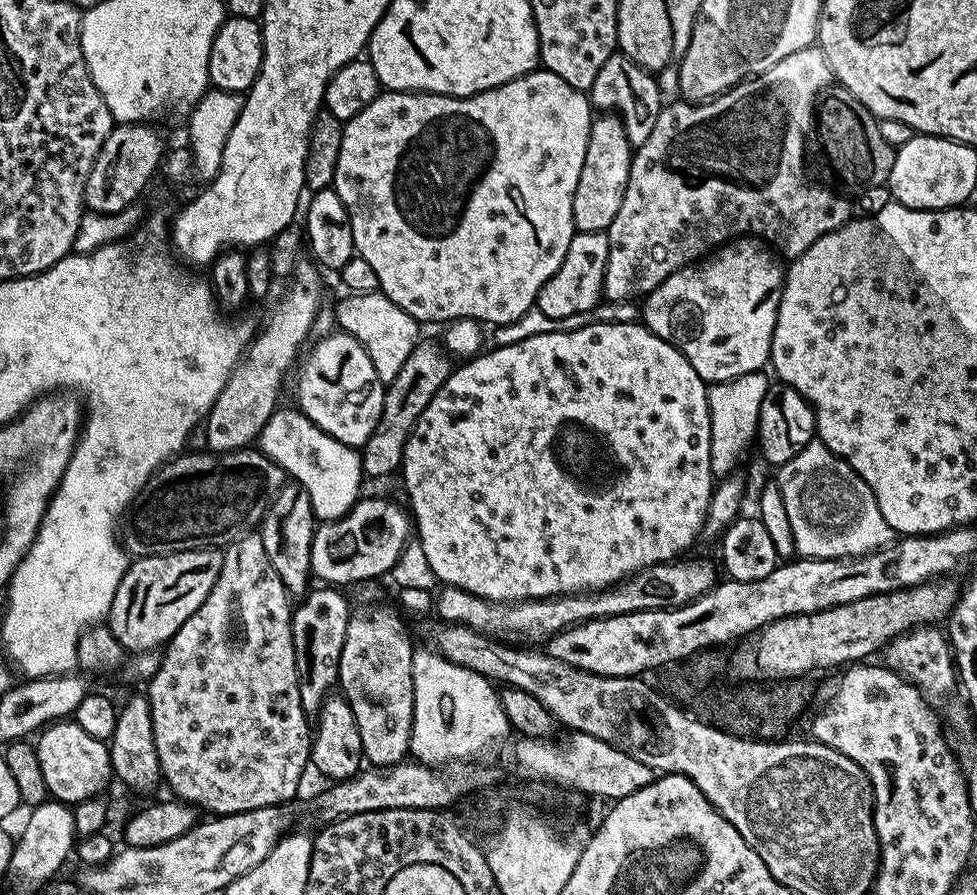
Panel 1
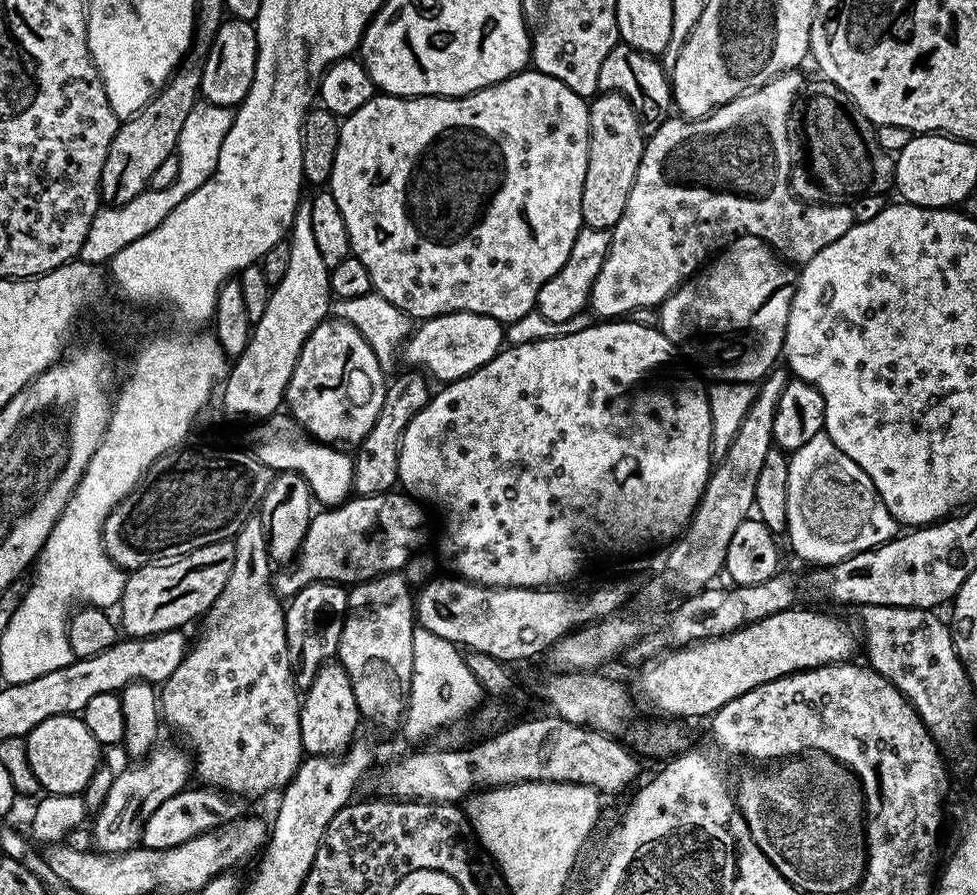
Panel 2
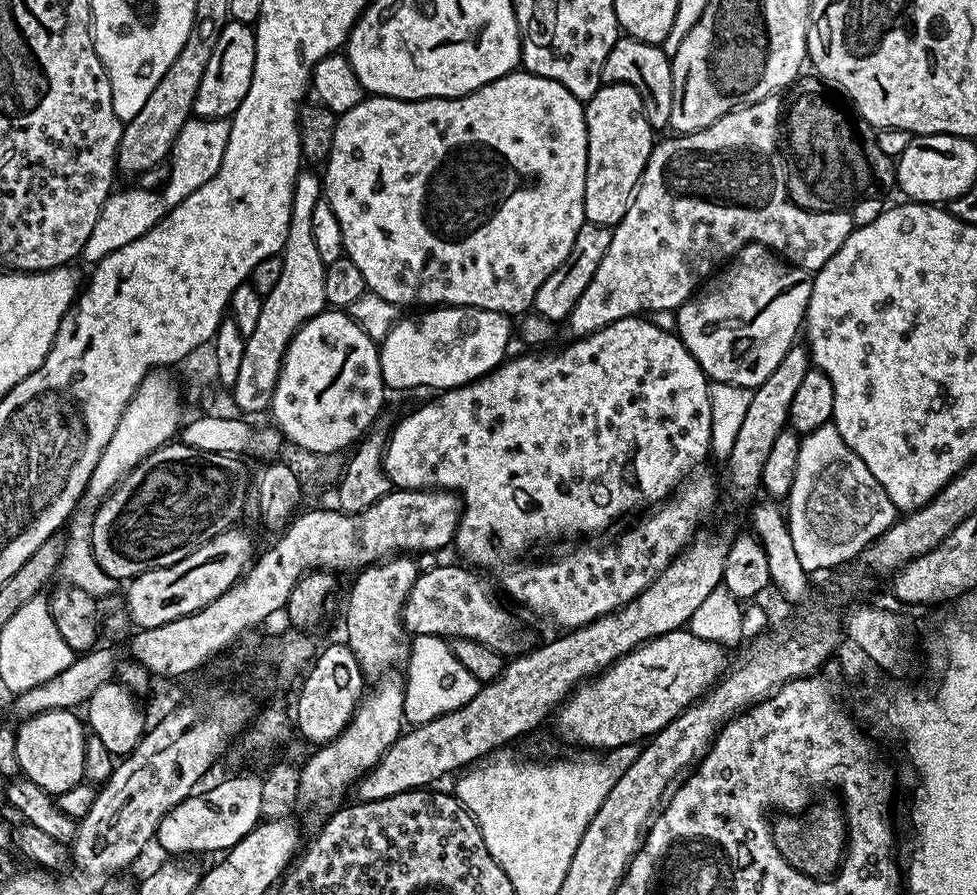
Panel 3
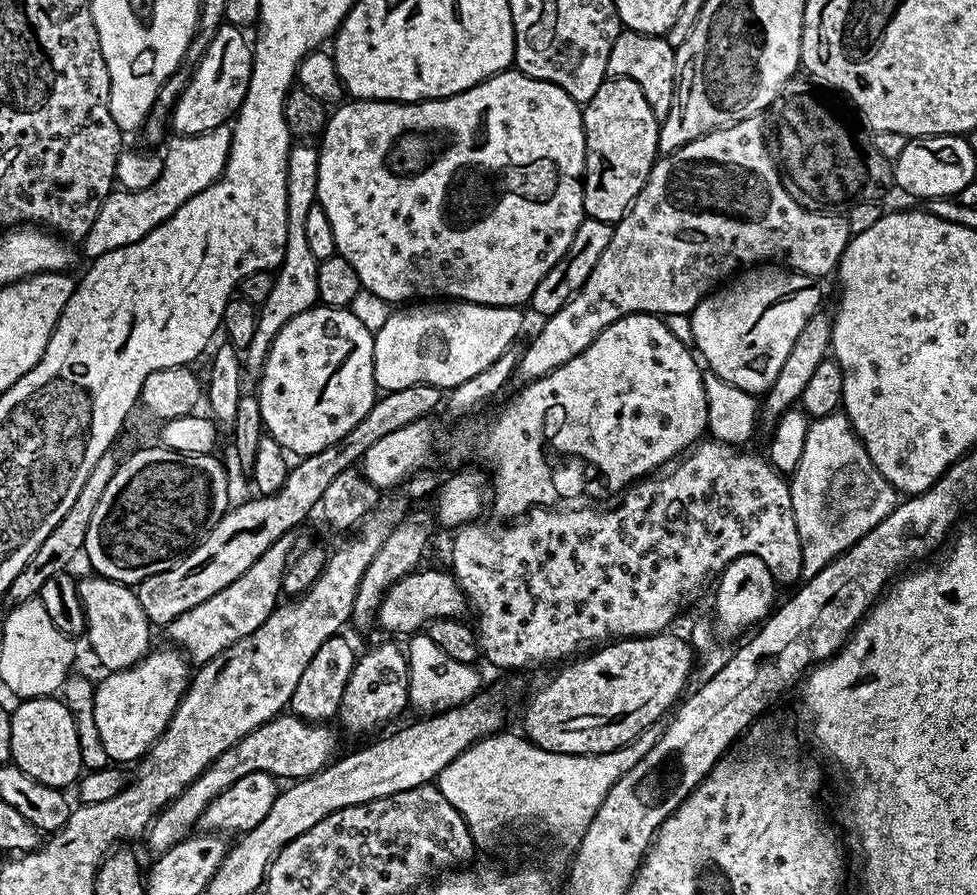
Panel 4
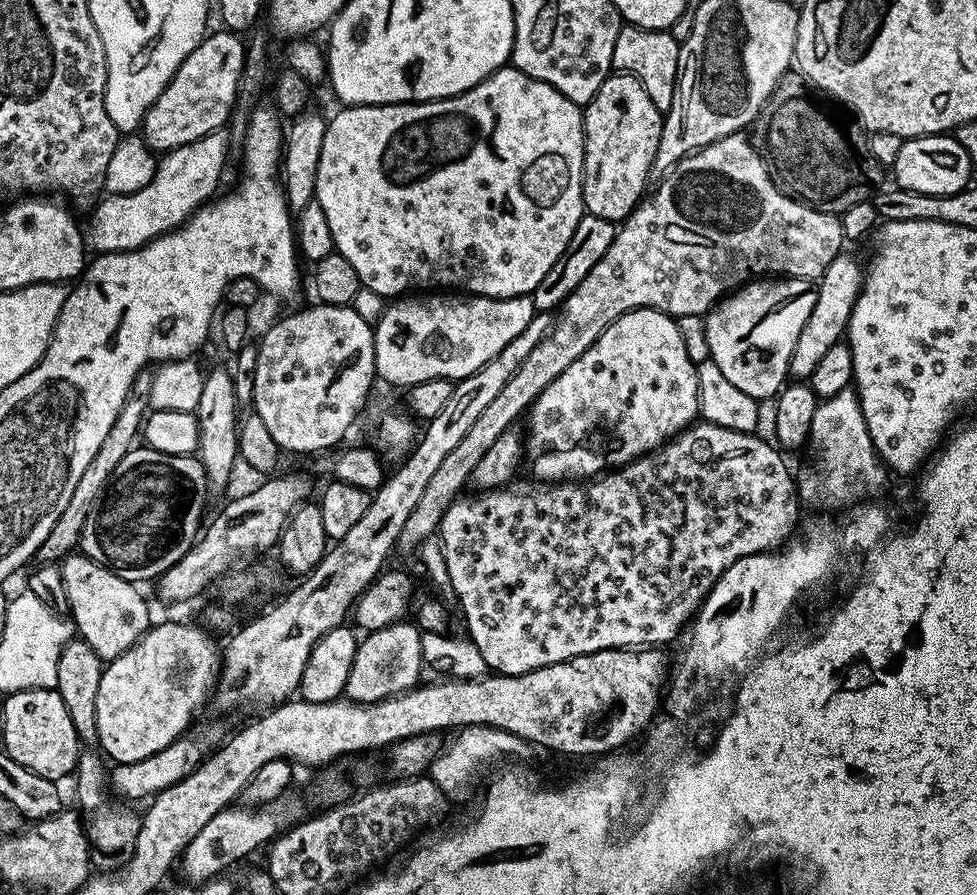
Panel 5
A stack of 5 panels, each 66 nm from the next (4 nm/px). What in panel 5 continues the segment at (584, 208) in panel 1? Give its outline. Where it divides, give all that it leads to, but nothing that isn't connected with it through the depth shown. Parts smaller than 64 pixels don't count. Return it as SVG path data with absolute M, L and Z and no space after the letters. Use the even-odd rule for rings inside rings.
M612 74L602 82L598 94L586 105L582 112L584 122L584 206L587 215L606 218L613 222L628 219L637 204L645 199L644 187L648 176L653 175L654 154L658 154L658 142L664 121L662 114L650 102L650 94L627 74Z

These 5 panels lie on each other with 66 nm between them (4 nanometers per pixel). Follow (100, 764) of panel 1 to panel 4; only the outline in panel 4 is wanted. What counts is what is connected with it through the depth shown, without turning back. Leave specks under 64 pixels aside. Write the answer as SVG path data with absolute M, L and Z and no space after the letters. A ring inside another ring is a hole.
M33 696L21 699L17 704L20 705L10 712L11 763L48 787L64 790L67 784L75 785L82 775L78 730L63 699Z

